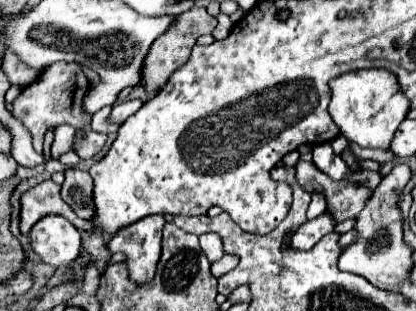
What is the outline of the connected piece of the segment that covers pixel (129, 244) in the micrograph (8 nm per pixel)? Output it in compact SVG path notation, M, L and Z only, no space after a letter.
M149 215L129 229L121 229L113 241L109 241L109 251L125 253L127 259L123 261L129 271L129 281L135 285L147 285L153 281L155 267L161 257L161 229L163 229L163 215Z

